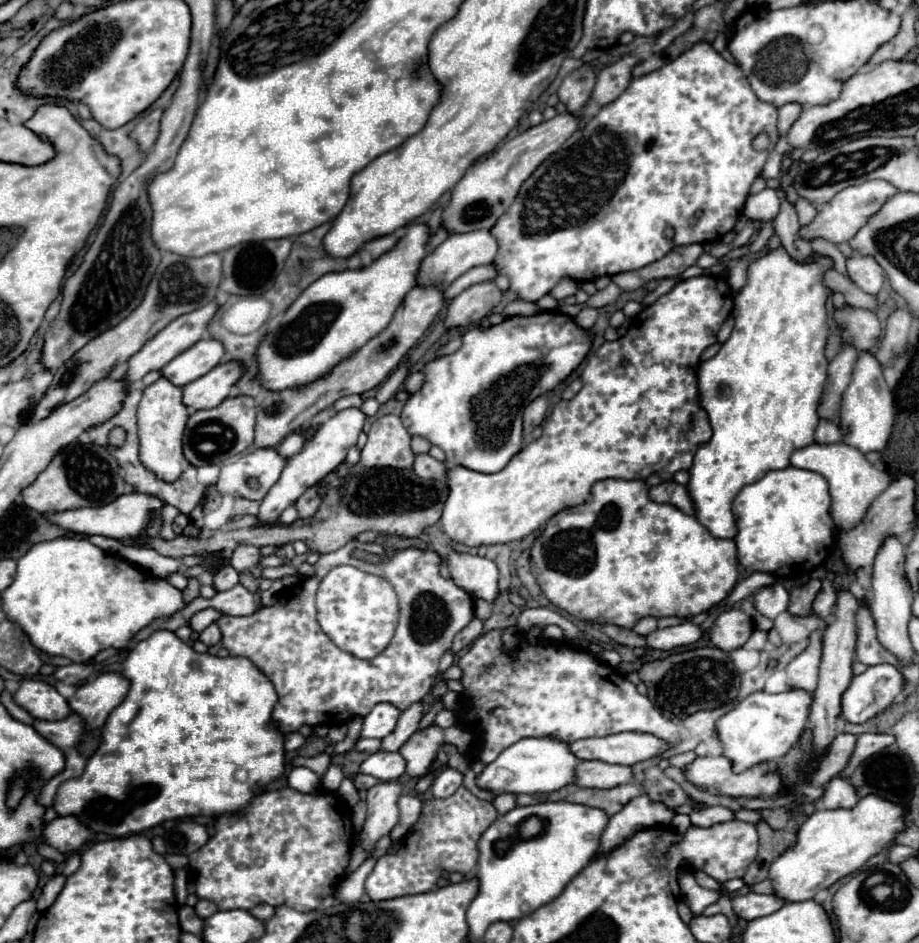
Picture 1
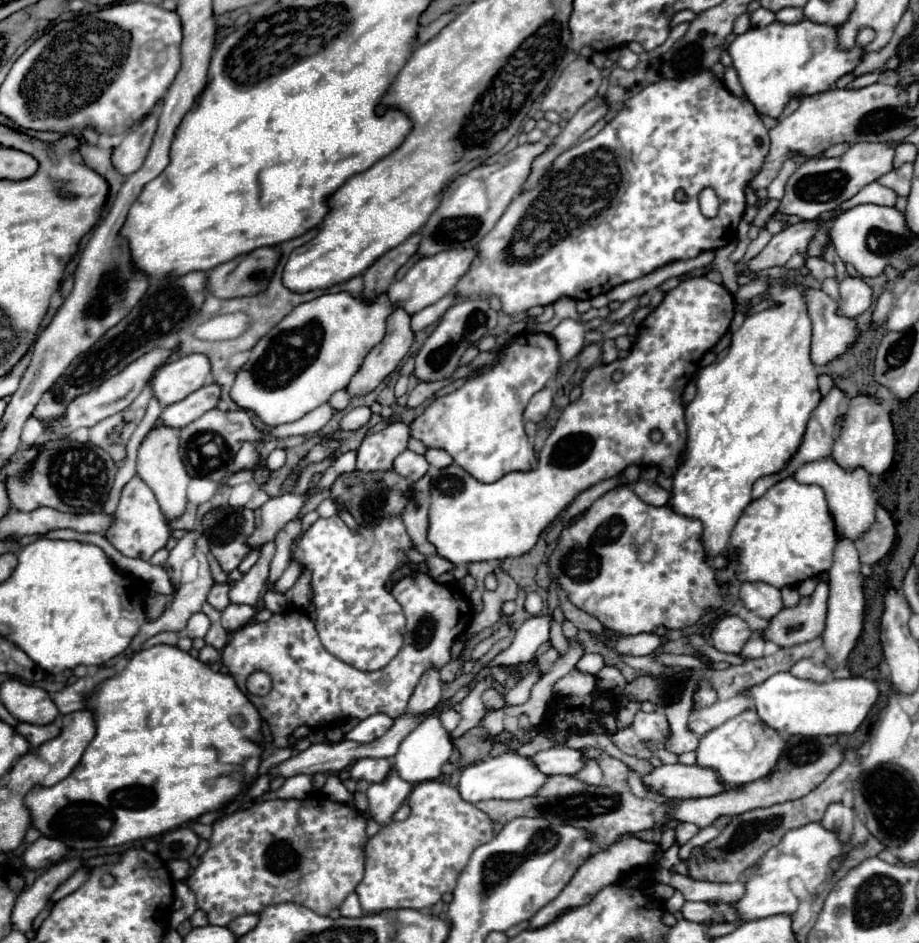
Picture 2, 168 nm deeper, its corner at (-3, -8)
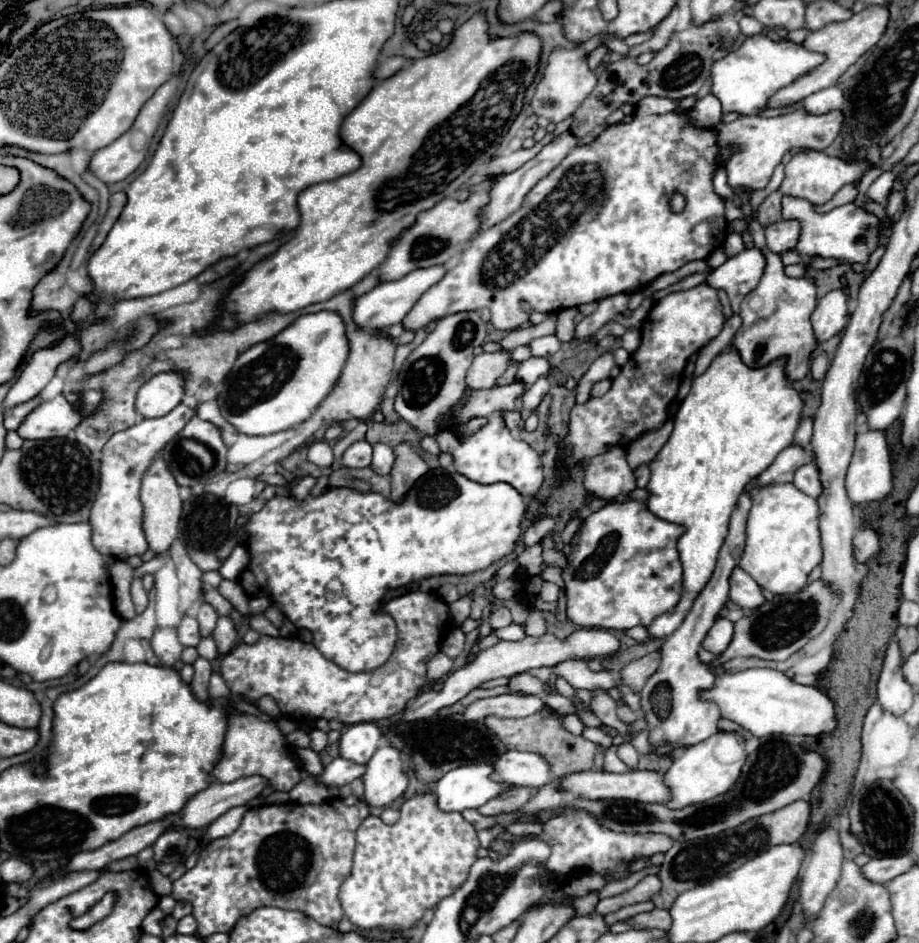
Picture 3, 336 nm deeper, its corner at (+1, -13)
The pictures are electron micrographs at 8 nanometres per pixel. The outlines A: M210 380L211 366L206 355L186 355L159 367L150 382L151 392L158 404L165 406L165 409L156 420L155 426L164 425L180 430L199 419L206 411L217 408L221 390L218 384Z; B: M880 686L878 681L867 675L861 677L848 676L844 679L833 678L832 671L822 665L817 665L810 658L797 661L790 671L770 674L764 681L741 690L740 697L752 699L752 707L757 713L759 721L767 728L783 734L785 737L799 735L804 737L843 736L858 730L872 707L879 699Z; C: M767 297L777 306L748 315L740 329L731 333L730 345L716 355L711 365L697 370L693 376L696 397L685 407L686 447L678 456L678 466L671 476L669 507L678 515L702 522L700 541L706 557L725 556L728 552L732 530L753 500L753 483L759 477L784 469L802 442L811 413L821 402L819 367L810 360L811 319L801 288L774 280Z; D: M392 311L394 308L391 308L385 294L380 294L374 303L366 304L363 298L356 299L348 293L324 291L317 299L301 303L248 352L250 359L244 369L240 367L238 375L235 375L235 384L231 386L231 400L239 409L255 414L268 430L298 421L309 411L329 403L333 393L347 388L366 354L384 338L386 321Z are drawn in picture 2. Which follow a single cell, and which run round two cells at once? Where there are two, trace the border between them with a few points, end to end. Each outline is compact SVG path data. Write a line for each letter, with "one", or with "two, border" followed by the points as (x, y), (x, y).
A: two, border (210, 382), (200, 386), (180, 400), (165, 406)
B: two, border (788, 672), (801, 678), (816, 681), (832, 678)
C: one
D: one

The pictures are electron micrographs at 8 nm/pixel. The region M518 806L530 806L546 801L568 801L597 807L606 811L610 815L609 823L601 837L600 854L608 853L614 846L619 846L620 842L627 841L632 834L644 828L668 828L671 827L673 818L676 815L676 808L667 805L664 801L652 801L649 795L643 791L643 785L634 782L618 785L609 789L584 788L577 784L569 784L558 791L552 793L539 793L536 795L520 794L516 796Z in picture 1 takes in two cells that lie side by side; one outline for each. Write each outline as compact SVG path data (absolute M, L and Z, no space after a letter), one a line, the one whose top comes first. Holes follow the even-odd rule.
M634 782L618 785L609 789L584 788L577 784L569 784L552 793L536 795L520 794L516 796L518 806L530 806L546 801L568 801L597 807L613 816L623 809L627 802L643 793L643 785Z
M645 791L624 805L618 813L610 816L609 823L601 837L600 854L608 853L620 842L627 841L632 834L644 828L671 827L676 808L664 801L652 801Z

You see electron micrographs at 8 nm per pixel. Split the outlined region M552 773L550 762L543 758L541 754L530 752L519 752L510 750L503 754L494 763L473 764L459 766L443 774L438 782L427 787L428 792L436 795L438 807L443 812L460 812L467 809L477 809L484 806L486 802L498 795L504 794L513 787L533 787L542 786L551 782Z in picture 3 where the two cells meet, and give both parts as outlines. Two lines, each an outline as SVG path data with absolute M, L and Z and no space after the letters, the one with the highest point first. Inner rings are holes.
M510 750L500 756L493 766L491 778L513 787L539 789L552 779L550 762L541 754Z
M493 763L459 766L443 774L427 790L436 795L438 807L443 812L462 813L467 809L477 809L513 789L506 782L493 780L493 769Z

